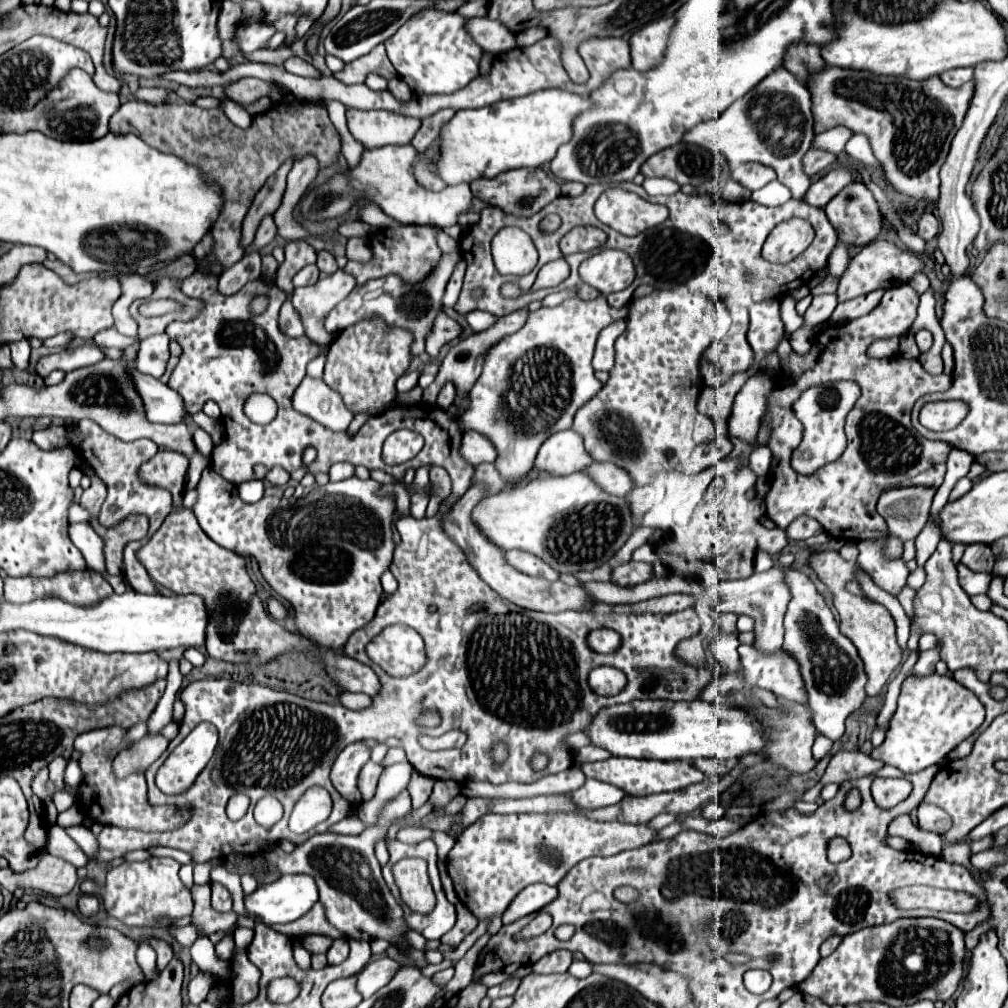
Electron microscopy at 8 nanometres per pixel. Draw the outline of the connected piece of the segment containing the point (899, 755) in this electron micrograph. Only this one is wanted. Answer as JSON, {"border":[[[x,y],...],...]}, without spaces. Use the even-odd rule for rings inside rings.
{"border":[[[943,675],[911,677],[903,681],[899,707],[893,715],[889,733],[881,747],[871,751],[873,759],[897,767],[901,773],[917,773],[929,765],[939,763],[945,755],[955,749],[963,739],[967,739],[985,719],[985,707],[969,689]],[[929,721],[935,721],[935,727]]]}

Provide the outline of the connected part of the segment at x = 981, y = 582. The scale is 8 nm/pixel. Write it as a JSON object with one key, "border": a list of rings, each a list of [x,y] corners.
{"border":[[[965,565],[957,567],[959,571],[959,585],[963,587],[963,591],[967,595],[975,595],[975,593],[987,593],[989,583],[993,579],[991,573],[973,573],[971,569],[967,569]]]}

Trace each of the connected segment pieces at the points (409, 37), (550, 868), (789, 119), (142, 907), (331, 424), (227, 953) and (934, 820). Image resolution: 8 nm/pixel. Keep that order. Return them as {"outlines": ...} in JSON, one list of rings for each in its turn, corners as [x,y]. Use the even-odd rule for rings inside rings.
{"outlines":[[[[423,9],[385,41],[395,71],[411,85],[415,95],[453,93],[477,77],[483,49],[465,31],[465,21],[459,13]]],[[[487,813],[479,817],[473,825],[469,825],[461,835],[459,841],[455,841],[453,849],[447,857],[447,873],[453,879],[453,887],[461,903],[471,909],[471,913],[479,919],[493,917],[489,925],[489,933],[497,933],[501,929],[501,915],[513,901],[513,897],[525,889],[531,883],[547,883],[557,885],[579,861],[601,855],[609,857],[627,849],[635,849],[641,845],[647,845],[655,839],[655,831],[647,825],[625,825],[617,821],[609,823],[597,823],[589,821],[587,817],[581,817],[579,813],[545,813],[545,815],[525,815],[525,813],[513,813],[513,815],[495,815]]],[[[777,67],[749,93],[737,99],[727,111],[723,111],[721,117],[703,121],[701,125],[689,129],[683,135],[683,141],[711,149],[729,163],[749,163],[749,161],[763,163],[775,169],[777,179],[789,187],[793,199],[803,199],[809,187],[809,177],[805,177],[801,169],[801,157],[807,153],[811,145],[811,127],[813,127],[809,107],[811,107],[811,95],[807,87],[785,67]],[[749,107],[777,107],[777,113],[773,115],[775,121],[755,123],[749,117]]],[[[149,857],[145,861],[121,863],[119,867],[109,869],[107,881],[101,889],[101,899],[107,907],[107,915],[129,927],[151,927],[159,917],[179,919],[191,915],[191,891],[181,883],[179,869],[181,865],[175,859],[167,857]]],[[[305,377],[293,395],[293,407],[331,431],[345,431],[353,419],[353,413],[345,409],[341,395],[333,393],[323,379],[313,381],[311,377]]],[[[225,935],[225,939],[215,945],[215,953],[217,953],[217,957],[223,959],[223,961],[227,961],[227,959],[231,957],[231,949],[233,949],[233,941],[231,941],[229,935]]],[[[919,805],[917,827],[925,831],[935,831],[941,835],[945,829],[949,829],[949,815],[933,805]]]]}

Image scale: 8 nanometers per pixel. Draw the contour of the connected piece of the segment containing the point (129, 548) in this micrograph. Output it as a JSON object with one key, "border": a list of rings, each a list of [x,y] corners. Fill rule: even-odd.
{"border":[[[131,541],[131,543],[125,545],[125,549],[123,549],[123,565],[125,565],[123,575],[125,575],[127,583],[131,587],[135,587],[135,591],[139,591],[139,593],[159,593],[159,587],[149,579],[145,567],[135,557],[135,551],[143,543],[145,541]]]}

